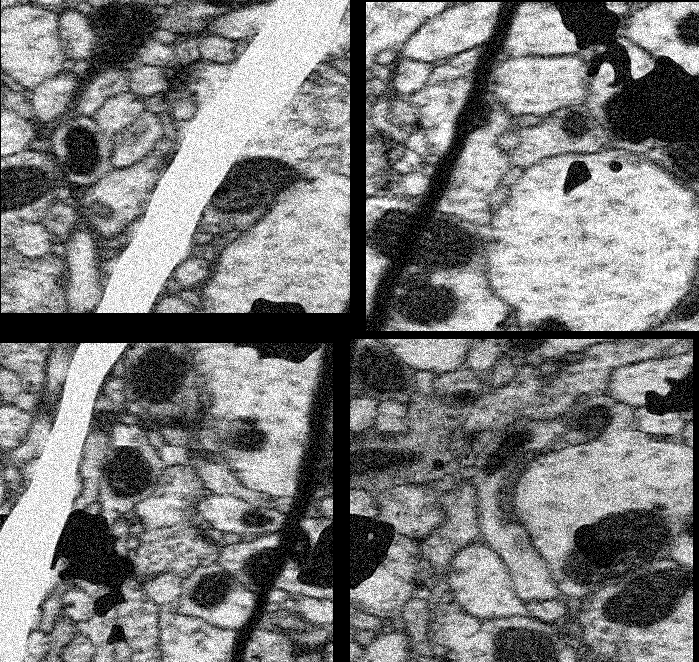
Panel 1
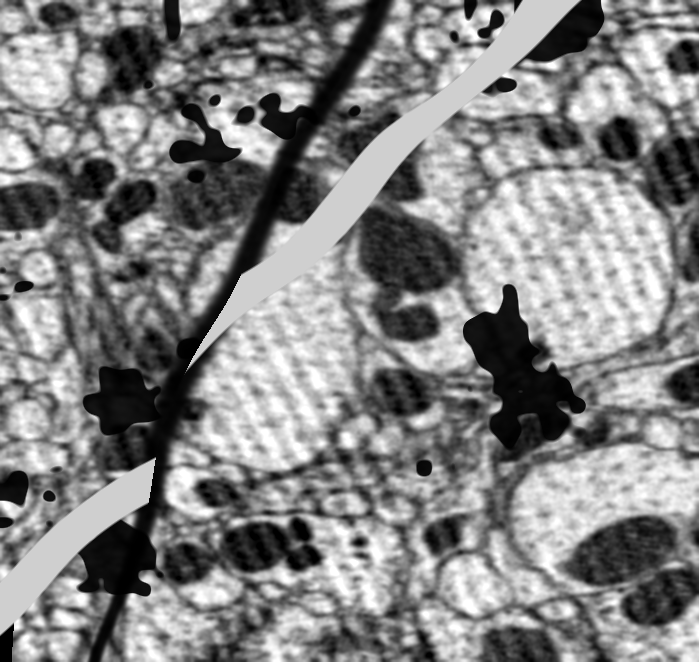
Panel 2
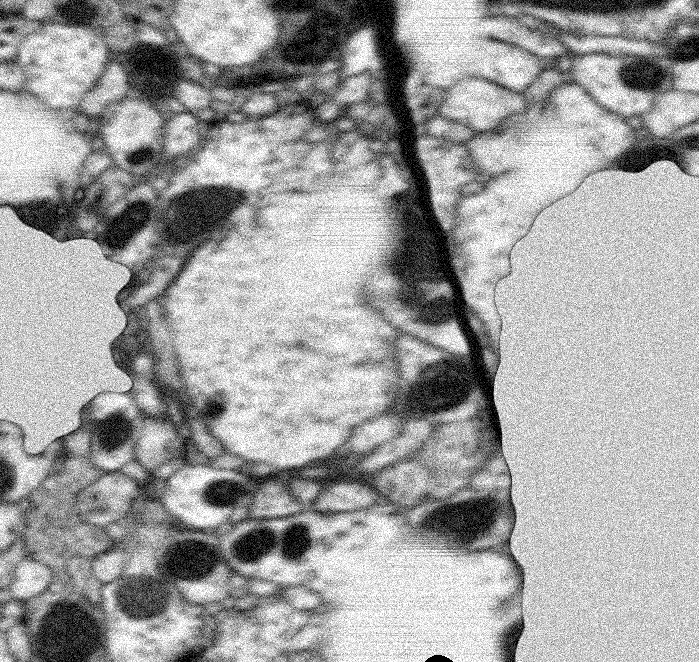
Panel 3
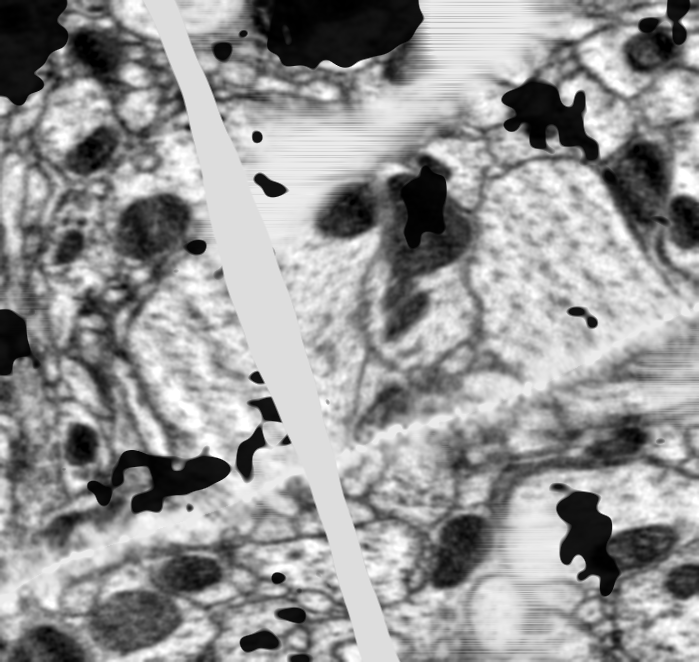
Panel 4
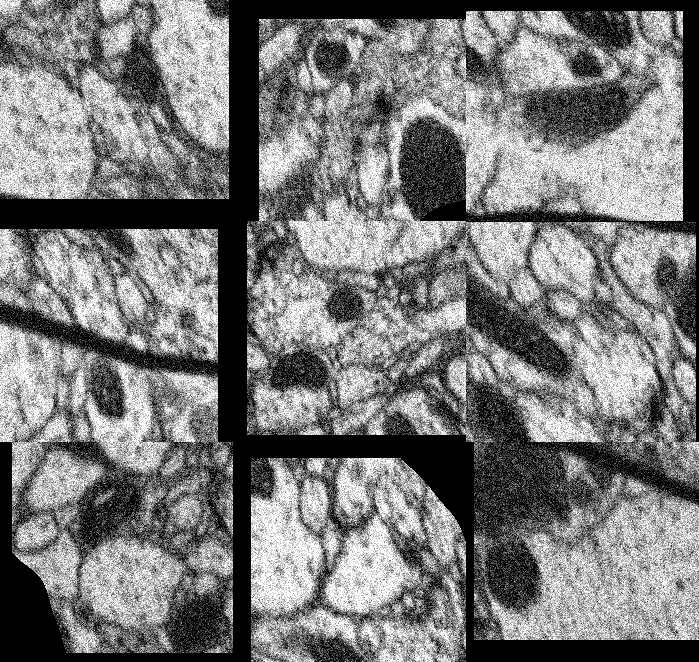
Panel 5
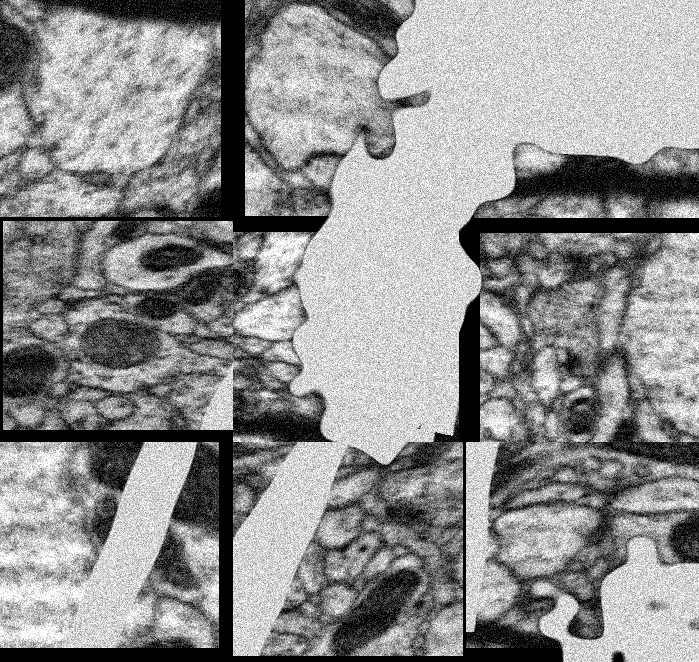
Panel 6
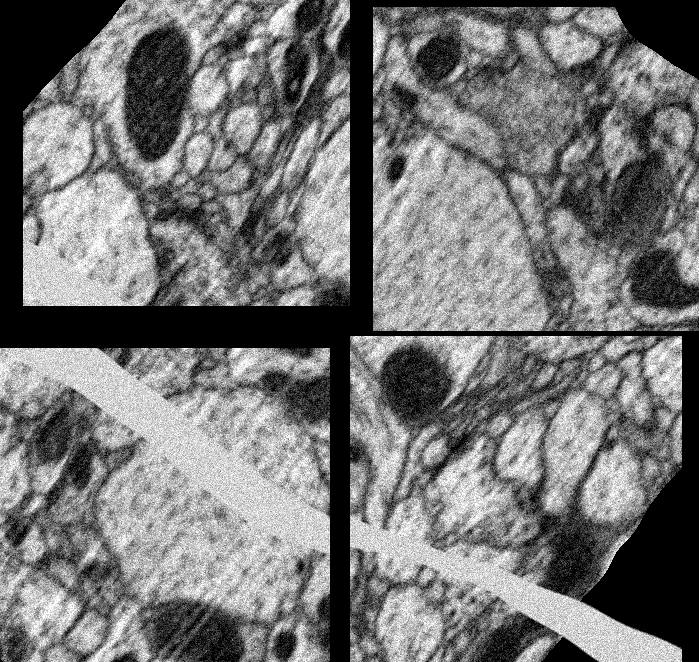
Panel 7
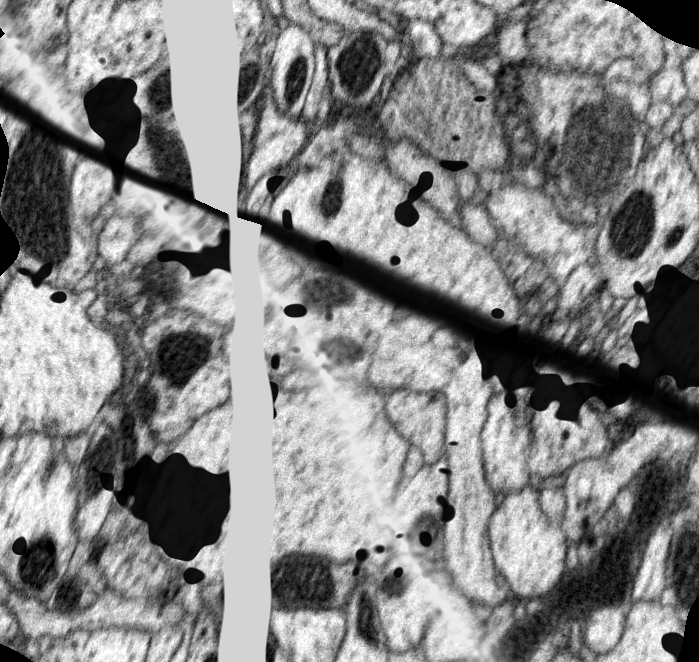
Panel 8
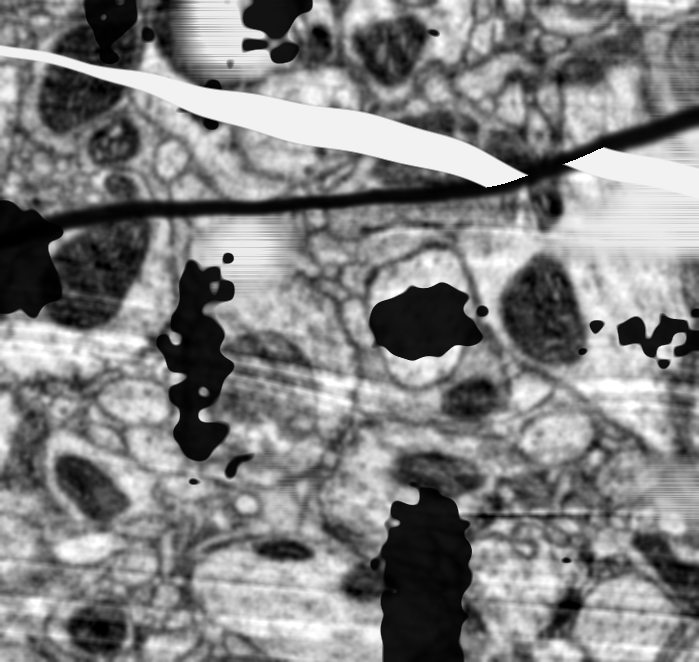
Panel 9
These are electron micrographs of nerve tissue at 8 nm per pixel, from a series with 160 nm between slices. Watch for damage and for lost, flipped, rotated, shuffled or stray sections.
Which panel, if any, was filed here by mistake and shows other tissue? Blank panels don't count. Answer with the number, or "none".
9

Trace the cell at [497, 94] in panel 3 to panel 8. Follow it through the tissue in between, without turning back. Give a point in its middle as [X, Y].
[505, 441]

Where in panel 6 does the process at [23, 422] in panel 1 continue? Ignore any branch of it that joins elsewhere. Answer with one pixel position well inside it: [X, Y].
[500, 417]

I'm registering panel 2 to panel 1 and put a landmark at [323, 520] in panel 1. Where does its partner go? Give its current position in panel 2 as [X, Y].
[333, 513]

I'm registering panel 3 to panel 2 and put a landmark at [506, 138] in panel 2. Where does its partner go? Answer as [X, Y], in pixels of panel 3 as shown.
[494, 135]

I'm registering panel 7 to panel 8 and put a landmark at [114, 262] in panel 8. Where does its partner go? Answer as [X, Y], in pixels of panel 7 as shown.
[194, 171]

